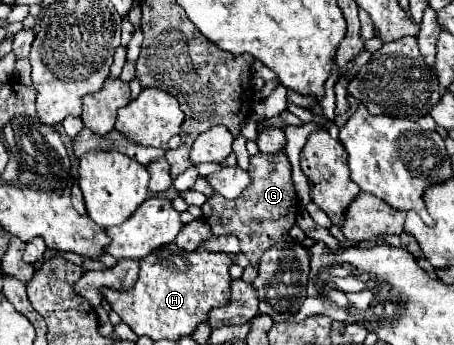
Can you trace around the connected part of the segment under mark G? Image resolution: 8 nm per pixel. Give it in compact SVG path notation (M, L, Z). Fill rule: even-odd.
M259 152L250 157L249 170L258 171L258 178L252 178L250 186L236 200L226 200L224 196L214 194L206 200L202 212L204 220L212 228L212 234L234 234L240 240L240 252L250 260L252 266L258 266L260 254L268 250L268 246L286 246L284 240L288 240L288 230L294 226L298 198L290 178L290 162L284 154Z

